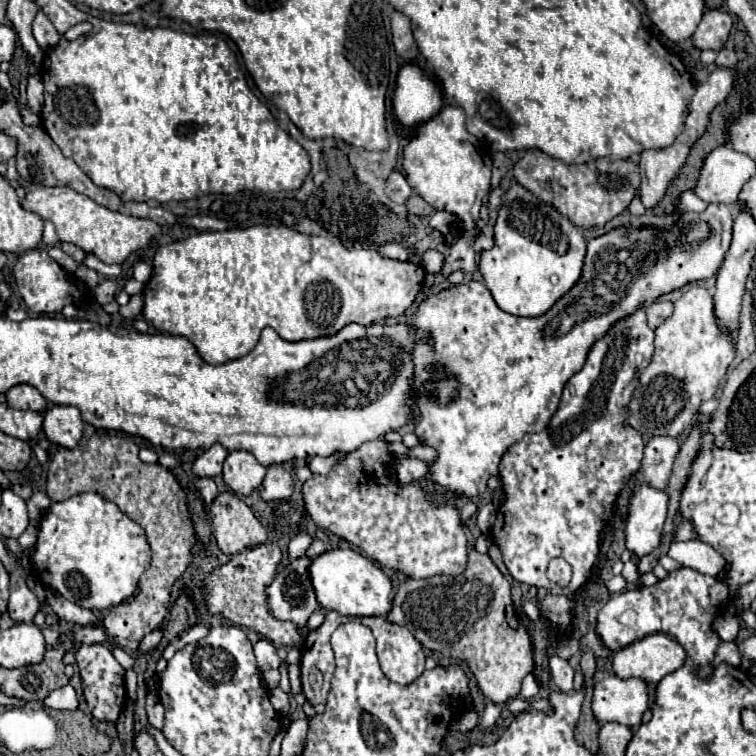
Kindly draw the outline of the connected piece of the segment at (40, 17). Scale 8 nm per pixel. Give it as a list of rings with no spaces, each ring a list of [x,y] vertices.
[[[39,11],[35,21],[33,21],[33,37],[35,37],[35,41],[39,43],[39,47],[43,51],[53,49],[61,39],[59,31],[53,27],[53,23],[49,21],[49,17],[43,11]]]

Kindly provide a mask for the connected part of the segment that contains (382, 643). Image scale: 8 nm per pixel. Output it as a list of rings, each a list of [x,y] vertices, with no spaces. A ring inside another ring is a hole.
[[[357,617],[377,639],[377,657],[387,679],[407,685],[425,671],[425,653],[421,643],[407,627],[385,621],[385,617]]]

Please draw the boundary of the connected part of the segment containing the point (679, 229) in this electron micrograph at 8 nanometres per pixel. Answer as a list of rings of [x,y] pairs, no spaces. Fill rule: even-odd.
[[[709,203],[703,213],[681,213],[679,219],[671,229],[657,229],[657,227],[617,227],[611,229],[599,237],[593,237],[587,241],[587,253],[583,261],[583,273],[579,281],[543,315],[539,317],[517,317],[501,311],[481,281],[465,281],[461,285],[443,289],[435,295],[429,295],[417,309],[413,325],[417,327],[417,333],[431,333],[435,339],[435,345],[423,345],[417,343],[415,347],[415,365],[417,365],[417,377],[415,387],[421,391],[421,397],[417,401],[419,409],[419,421],[415,425],[415,433],[425,439],[427,445],[435,447],[439,457],[431,465],[431,475],[435,485],[463,493],[467,497],[477,497],[487,489],[487,479],[491,475],[497,475],[499,461],[503,453],[519,441],[529,431],[543,431],[553,417],[563,385],[569,381],[571,375],[575,375],[587,359],[589,349],[595,341],[607,335],[607,331],[619,321],[629,315],[633,315],[643,303],[653,303],[661,295],[671,293],[675,289],[685,287],[691,281],[709,279],[717,273],[717,269],[723,263],[723,257],[731,245],[731,227],[733,227],[733,207],[721,205],[721,203]],[[691,223],[703,223],[705,233],[703,239],[693,241],[691,229],[687,225]],[[441,363],[443,373],[453,375],[459,379],[459,397],[445,405],[437,407],[427,397],[431,395],[433,387],[429,387],[427,379],[433,375],[425,371],[427,365]]]

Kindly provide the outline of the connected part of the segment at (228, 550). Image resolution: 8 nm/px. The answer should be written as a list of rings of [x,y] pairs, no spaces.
[[[223,491],[209,507],[213,535],[225,555],[237,555],[245,549],[265,543],[267,531],[235,493]]]

